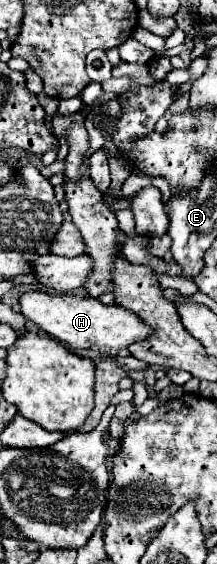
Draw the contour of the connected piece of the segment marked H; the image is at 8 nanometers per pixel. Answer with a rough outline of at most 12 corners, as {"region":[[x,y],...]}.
{"region":[[29,291],[25,319],[73,349],[121,349],[153,329],[121,305]]}

